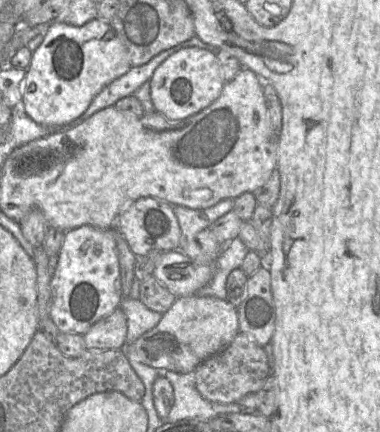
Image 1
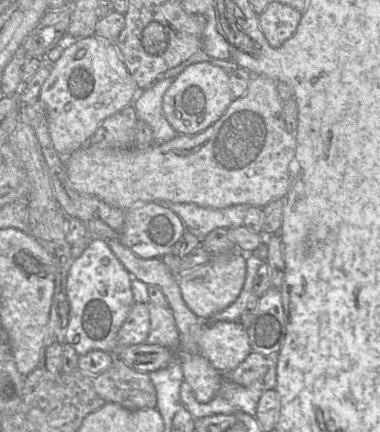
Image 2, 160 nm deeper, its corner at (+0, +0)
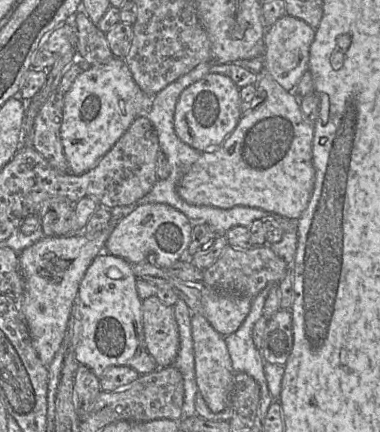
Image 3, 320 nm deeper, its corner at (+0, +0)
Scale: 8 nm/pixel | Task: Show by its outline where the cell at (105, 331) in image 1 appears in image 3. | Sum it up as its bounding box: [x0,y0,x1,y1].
[142,296,179,368]

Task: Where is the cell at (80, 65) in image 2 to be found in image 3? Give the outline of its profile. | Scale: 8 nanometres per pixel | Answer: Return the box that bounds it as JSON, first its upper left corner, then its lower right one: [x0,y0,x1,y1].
[60,57,145,175]

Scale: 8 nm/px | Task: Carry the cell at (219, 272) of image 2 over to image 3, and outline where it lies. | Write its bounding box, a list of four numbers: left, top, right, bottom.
[202,287,252,337]

